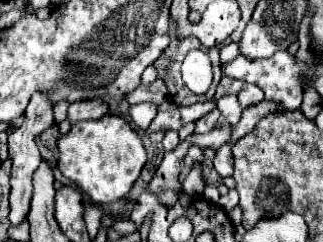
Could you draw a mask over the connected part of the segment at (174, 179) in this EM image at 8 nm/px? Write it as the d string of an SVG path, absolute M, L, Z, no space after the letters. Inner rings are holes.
M166 151L163 160L157 168L152 180L149 182L149 190L157 194L163 206L173 206L179 193L182 191L182 182L180 181L180 165L185 152Z

